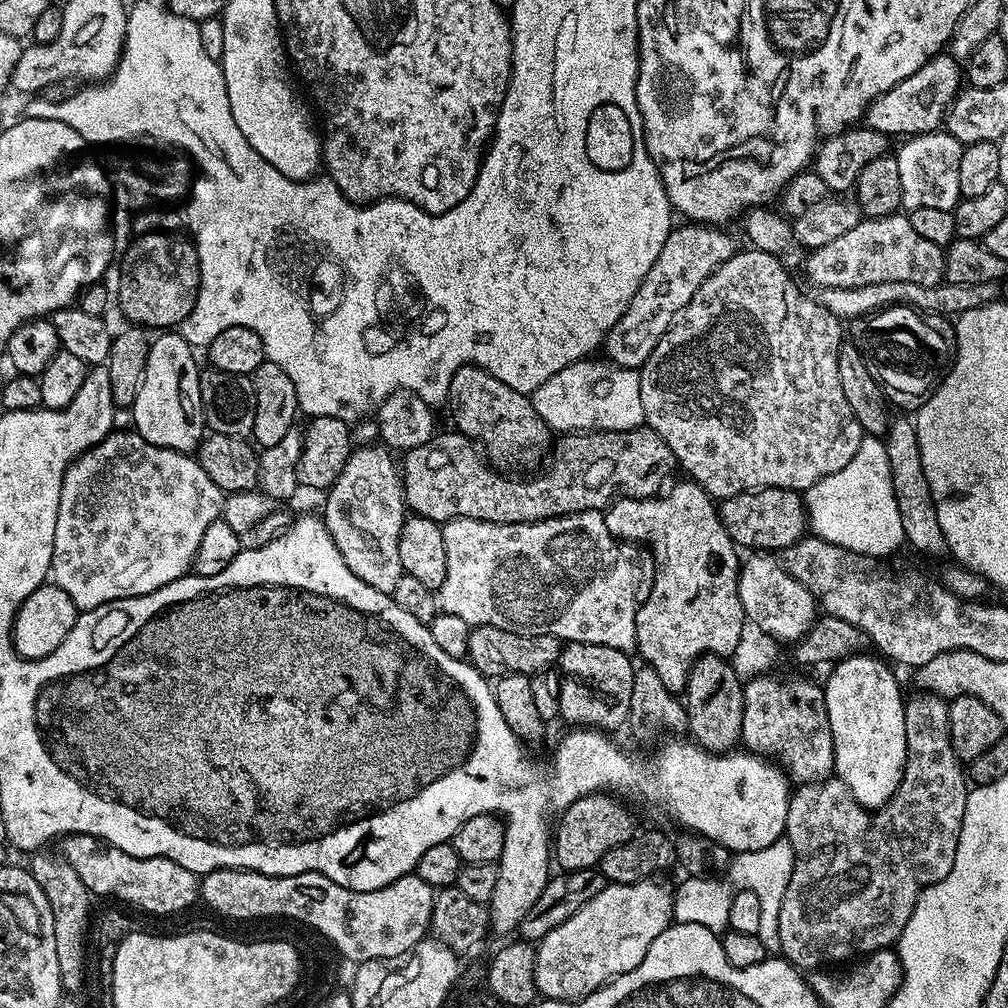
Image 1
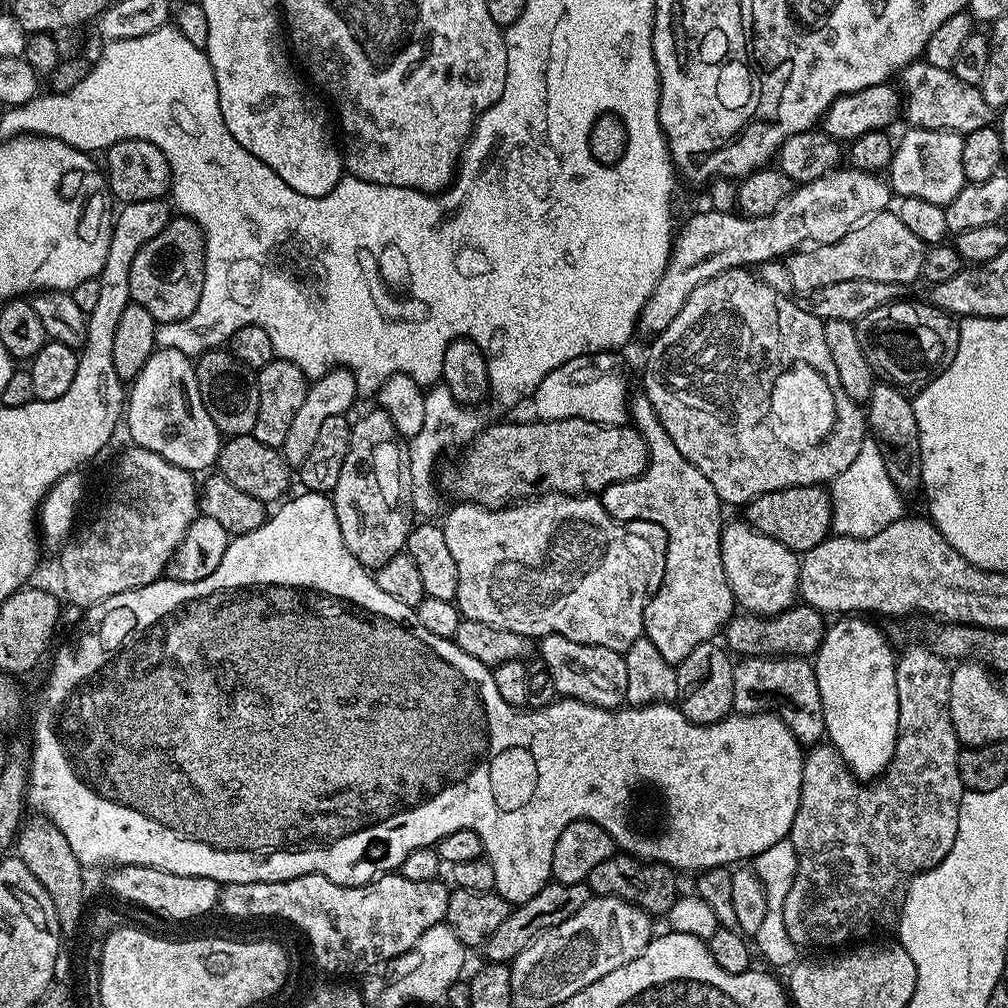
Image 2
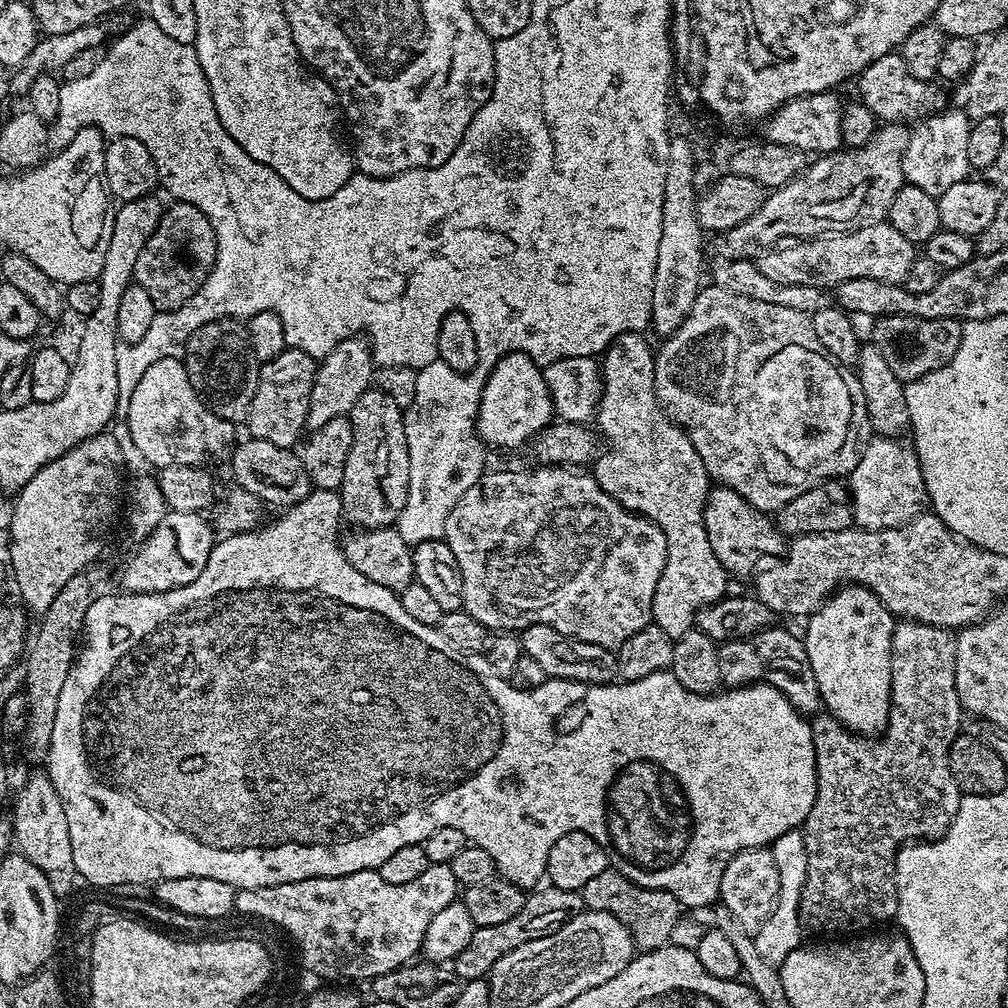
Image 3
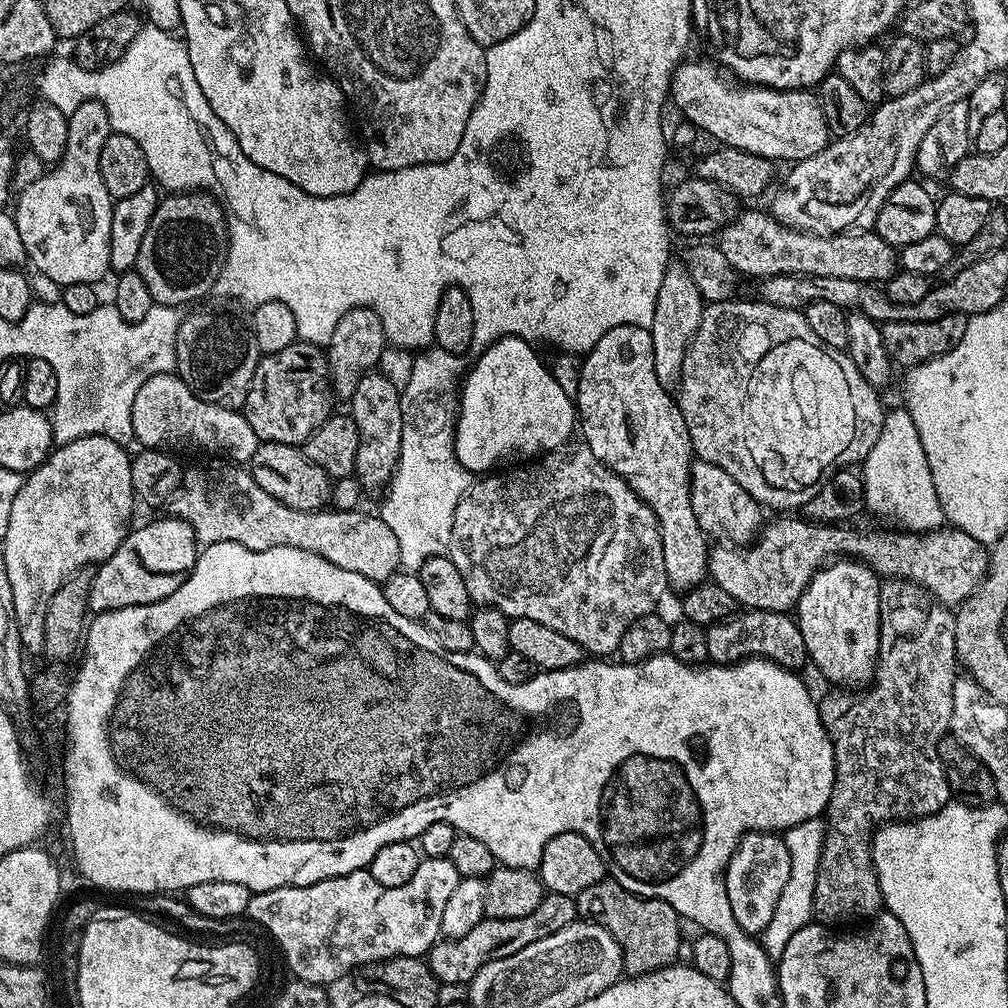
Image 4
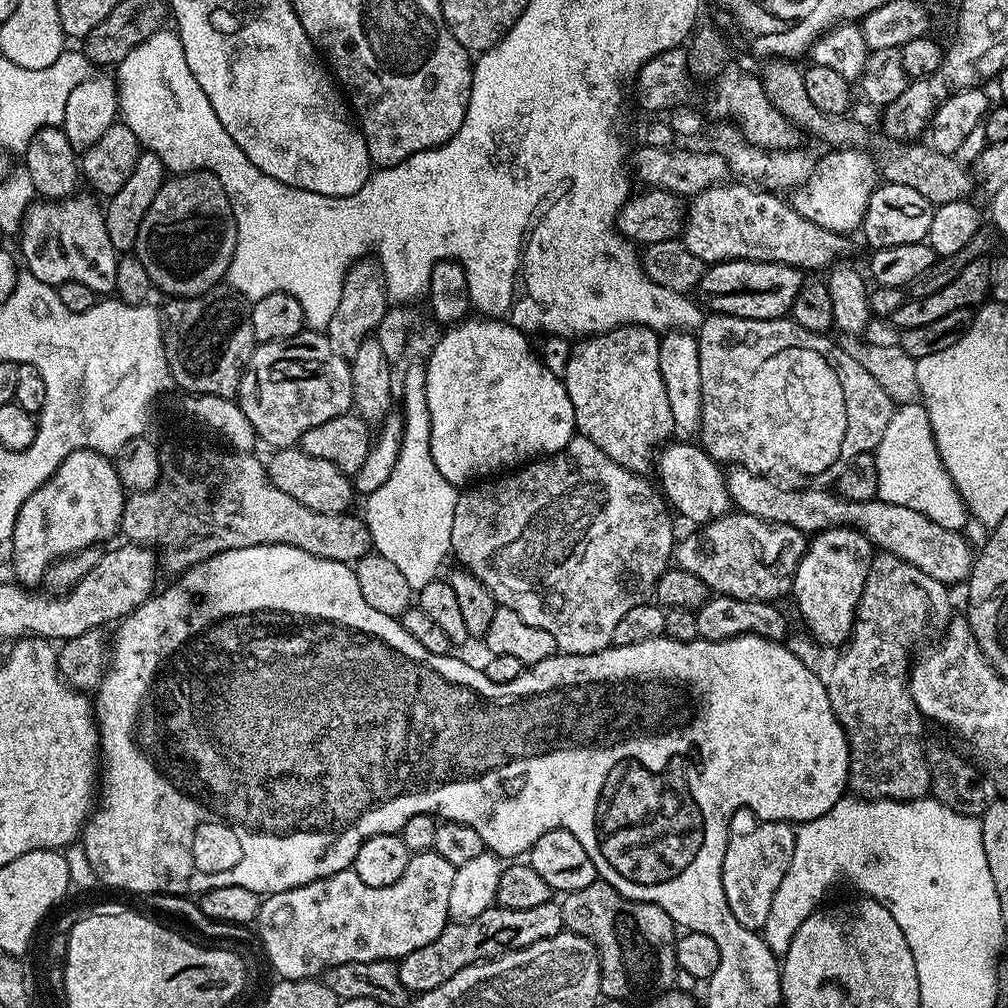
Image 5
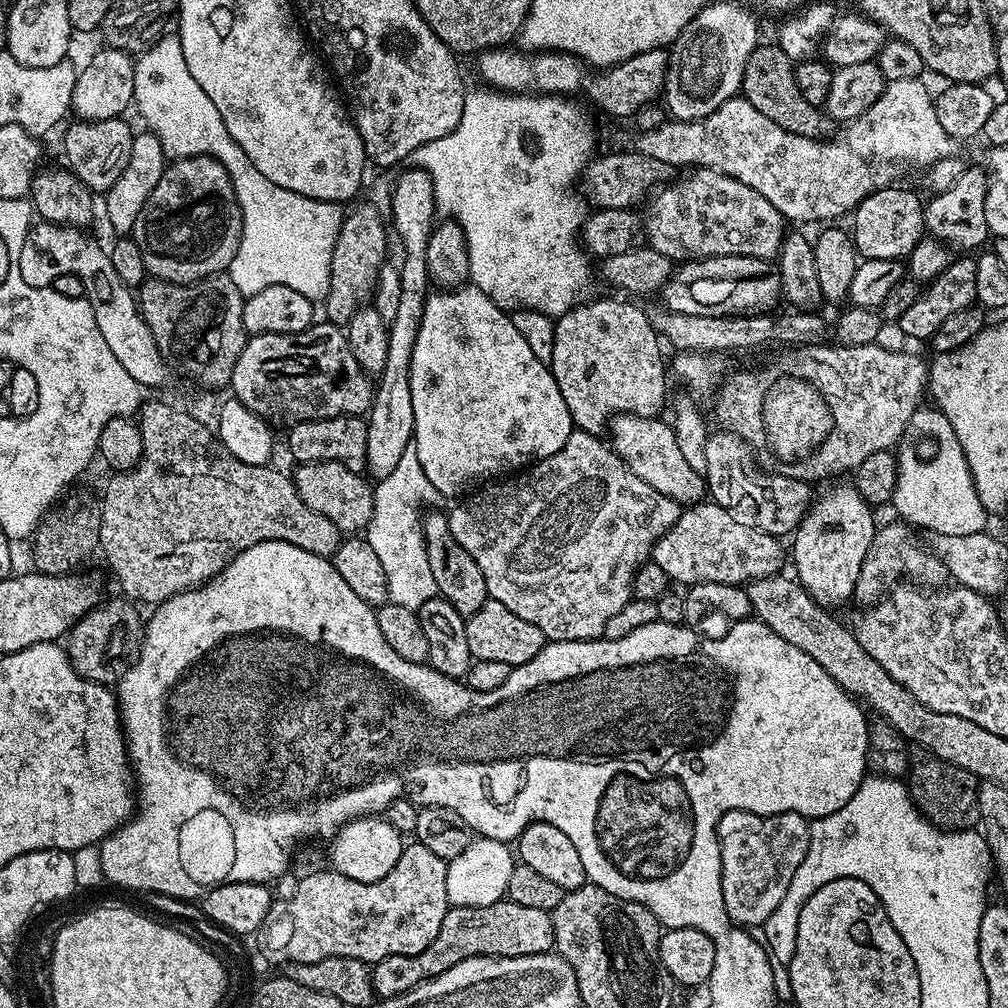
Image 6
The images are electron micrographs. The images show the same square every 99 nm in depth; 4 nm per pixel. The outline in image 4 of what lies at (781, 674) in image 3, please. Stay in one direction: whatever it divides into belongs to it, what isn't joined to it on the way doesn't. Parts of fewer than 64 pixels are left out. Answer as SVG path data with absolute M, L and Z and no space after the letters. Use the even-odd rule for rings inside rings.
M754 608L740 610L725 620L717 620L706 628L708 660L714 664L734 664L737 660L759 658L769 660L789 670L800 670L808 660L802 630L788 612L771 612Z

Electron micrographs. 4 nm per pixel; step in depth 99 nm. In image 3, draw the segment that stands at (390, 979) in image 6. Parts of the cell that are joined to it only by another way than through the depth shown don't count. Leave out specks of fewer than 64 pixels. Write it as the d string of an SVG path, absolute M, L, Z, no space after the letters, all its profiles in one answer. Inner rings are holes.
M544 886L533 891L525 899L522 910L514 914L514 918L509 918L507 922L502 922L498 926L473 927L470 942L466 942L462 954L458 954L454 961L456 972L461 976L459 979L464 982L485 979L498 962L498 958L506 958L506 954L510 954L526 942L537 940L540 936L549 936L551 932L556 932L562 926L566 926L566 922L570 922L583 911L585 911L584 898L579 891L571 892L551 886Z

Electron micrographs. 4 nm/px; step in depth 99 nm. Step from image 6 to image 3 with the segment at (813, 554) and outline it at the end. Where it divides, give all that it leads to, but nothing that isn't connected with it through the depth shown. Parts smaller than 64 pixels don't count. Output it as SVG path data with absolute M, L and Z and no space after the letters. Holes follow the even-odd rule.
M850 584L836 589L811 616L807 617L806 624L808 624L808 629L802 632L802 639L806 646L806 654L810 654L810 667L814 669L814 678L818 682L820 699L827 715L833 716L842 727L858 736L875 738L881 735L884 727L888 725L888 714L892 709L892 635L897 626L892 611L870 589L863 588L861 584Z

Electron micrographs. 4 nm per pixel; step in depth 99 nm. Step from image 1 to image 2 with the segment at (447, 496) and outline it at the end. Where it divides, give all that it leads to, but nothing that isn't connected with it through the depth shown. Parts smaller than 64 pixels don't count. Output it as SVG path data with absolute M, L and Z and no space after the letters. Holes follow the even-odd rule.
M577 416L561 420L533 419L533 424L492 424L481 427L471 444L463 449L464 461L452 464L438 476L438 484L456 502L471 502L484 508L502 508L525 498L546 492L564 492L568 496L599 494L614 482L626 482L641 476L648 465L648 447L634 426L599 424Z

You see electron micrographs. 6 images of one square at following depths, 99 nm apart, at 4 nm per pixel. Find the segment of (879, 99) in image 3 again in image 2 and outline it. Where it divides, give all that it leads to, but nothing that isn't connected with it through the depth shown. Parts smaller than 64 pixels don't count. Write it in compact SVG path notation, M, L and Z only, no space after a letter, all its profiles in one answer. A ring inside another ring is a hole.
M921 58L907 64L898 73L902 89L902 116L914 128L929 128L943 132L967 134L989 127L994 120L994 109L983 100L981 89L974 84L962 82L951 68L930 66ZM904 87L904 88L903 88Z

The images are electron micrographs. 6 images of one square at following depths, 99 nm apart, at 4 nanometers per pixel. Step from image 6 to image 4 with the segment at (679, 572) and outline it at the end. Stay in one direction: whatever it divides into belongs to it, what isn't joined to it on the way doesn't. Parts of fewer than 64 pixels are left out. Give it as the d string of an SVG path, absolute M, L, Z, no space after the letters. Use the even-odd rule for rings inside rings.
M799 518L800 520L772 520L761 527L758 535L747 545L744 546L716 546L713 547L708 554L708 576L711 583L722 586L722 590L726 590L726 594L730 594L730 598L734 598L737 605L743 606L745 609L751 610L761 608L762 610L770 610L771 612L788 612L795 609L796 603L800 601L800 595L803 594L806 586L810 582L810 578L815 572L824 567L833 558L851 558L860 561L862 564L876 571L877 576L881 578L891 578L894 580L912 580L918 586L922 586L933 596L938 603L945 606L959 606L964 603L966 598L970 598L970 594L984 580L984 576L988 573L989 549L985 545L979 544L974 538L970 538L970 534L966 534L962 530L951 526L943 528L935 528L932 532L914 532L909 534L907 531L897 531L898 534L890 534L888 532L859 532L856 528L848 528L852 526L839 526L837 524L821 524L813 522L807 518Z

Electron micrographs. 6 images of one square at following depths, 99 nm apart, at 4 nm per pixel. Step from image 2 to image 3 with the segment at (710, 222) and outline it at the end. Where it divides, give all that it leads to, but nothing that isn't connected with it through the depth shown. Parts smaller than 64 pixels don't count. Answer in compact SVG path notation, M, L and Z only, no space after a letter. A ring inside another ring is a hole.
M888 122L877 127L870 142L866 142L861 148L829 152L813 159L789 184L769 191L760 209L750 219L719 237L720 248L724 251L721 253L730 260L743 260L755 257L761 250L780 240L850 232L853 228L861 228L864 224L879 221L887 213L890 202L894 202L894 194L898 194L898 190L906 182L902 174L902 154L906 154L908 134L909 129L903 123Z

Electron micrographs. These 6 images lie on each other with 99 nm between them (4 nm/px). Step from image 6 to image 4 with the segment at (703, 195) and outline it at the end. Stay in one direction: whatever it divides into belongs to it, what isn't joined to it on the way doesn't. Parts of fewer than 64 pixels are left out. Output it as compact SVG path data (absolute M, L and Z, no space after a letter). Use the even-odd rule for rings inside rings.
M741 211L720 229L718 246L726 254L726 262L741 277L802 274L826 278L854 278L869 282L887 282L898 271L898 252L874 230L857 230L820 236L817 232L801 232L787 228L767 211Z

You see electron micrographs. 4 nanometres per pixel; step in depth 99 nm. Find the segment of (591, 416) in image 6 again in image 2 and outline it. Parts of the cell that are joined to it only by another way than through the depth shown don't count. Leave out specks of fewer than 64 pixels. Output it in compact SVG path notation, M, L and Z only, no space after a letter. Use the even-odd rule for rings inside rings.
M636 394L630 400L630 420L642 434L648 447L648 465L641 476L630 478L626 482L614 482L606 486L598 498L606 510L615 520L627 522L629 520L649 520L664 528L668 536L668 549L664 555L662 575L659 577L660 589L651 593L650 599L644 606L644 636L654 643L656 649L666 658L666 662L673 666L682 662L690 650L699 644L715 641L721 635L728 619L734 614L734 601L730 582L726 578L726 570L722 566L722 546L720 545L720 508L722 502L710 486L706 474L694 466L678 451L678 446L670 442L670 434L662 426L654 406L650 406L650 398L643 394Z

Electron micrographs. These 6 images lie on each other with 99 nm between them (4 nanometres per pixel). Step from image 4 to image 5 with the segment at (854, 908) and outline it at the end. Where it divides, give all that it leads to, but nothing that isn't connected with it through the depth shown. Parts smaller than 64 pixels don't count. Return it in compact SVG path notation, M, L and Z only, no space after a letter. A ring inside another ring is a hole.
M880 552L873 555L872 565L866 574L866 586L862 590L862 598L856 607L856 621L852 624L852 635L847 641L844 653L836 660L836 665L829 670L826 675L826 687L828 697L830 698L830 706L834 710L836 720L842 727L848 739L848 753L850 754L850 762L848 763L848 788L855 795L866 800L922 800L925 799L932 791L932 775L928 769L928 758L926 755L926 740L924 736L925 717L921 716L919 709L916 708L915 701L912 700L911 694L908 692L910 659L908 655L912 652L912 647L919 642L927 630L928 624L937 630L947 628L949 620L953 619L952 604L948 601L949 585L938 582L934 578L930 578L930 574L926 574L922 570L918 570L918 566L914 566L910 562L906 562L897 556L891 556L888 552Z

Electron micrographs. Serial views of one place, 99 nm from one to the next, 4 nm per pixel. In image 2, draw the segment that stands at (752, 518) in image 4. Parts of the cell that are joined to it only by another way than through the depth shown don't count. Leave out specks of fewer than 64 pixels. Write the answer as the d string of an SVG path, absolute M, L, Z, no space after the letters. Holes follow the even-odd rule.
M737 518L723 525L720 529L720 545L722 546L722 566L726 570L726 578L730 582L732 599L743 611L757 612L759 616L777 616L782 610L797 603L800 590L801 557L790 551L782 542L754 530L743 519Z

